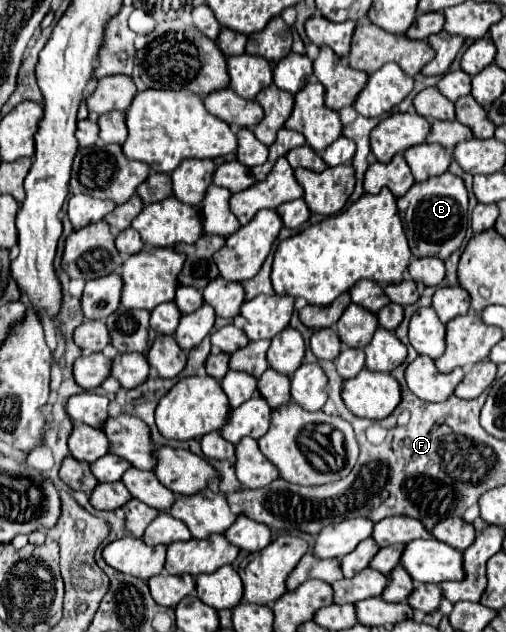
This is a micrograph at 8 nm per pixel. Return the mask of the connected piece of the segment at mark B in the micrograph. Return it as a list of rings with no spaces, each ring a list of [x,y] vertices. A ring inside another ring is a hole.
[[[452,172],[412,184],[412,188],[398,198],[398,210],[402,212],[404,232],[414,256],[436,256],[446,260],[462,246],[468,228],[468,192],[462,178]]]

